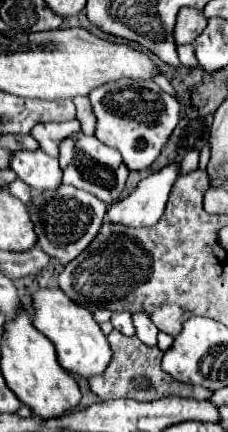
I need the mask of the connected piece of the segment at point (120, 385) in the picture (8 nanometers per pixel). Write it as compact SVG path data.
M112 331L108 335L108 343L114 351L112 365L106 369L104 375L90 379L90 389L100 399L108 401L108 399L118 399L118 397L130 397L136 401L158 401L164 397L182 397L182 395L188 395L188 391L192 391L192 397L200 397L200 399L206 399L210 395L208 391L202 391L202 389L196 395L196 391L194 391L196 387L188 389L188 387L184 387L184 383L174 381L168 373L164 373L162 365L160 365L164 353L158 347L148 347L138 337L126 337L118 331Z

